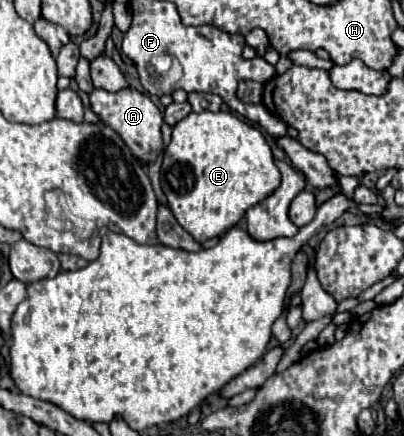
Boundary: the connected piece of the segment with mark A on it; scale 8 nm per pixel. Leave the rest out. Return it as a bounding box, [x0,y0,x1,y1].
[90,88,164,162]

